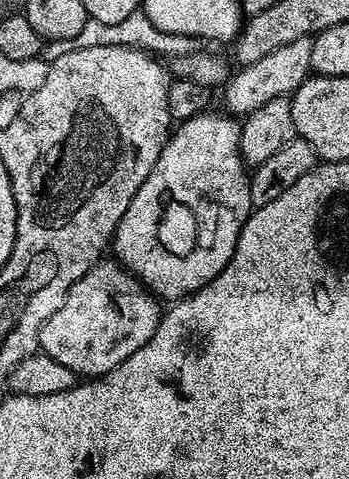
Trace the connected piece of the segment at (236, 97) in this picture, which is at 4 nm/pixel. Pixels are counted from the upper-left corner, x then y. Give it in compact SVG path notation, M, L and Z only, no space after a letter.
M305 35L288 45L280 45L268 57L260 57L260 61L247 63L241 69L235 70L232 78L225 84L226 107L225 110L234 117L245 117L251 115L264 101L280 99L293 95L294 90L303 83L311 74L310 62L312 61L311 36Z

